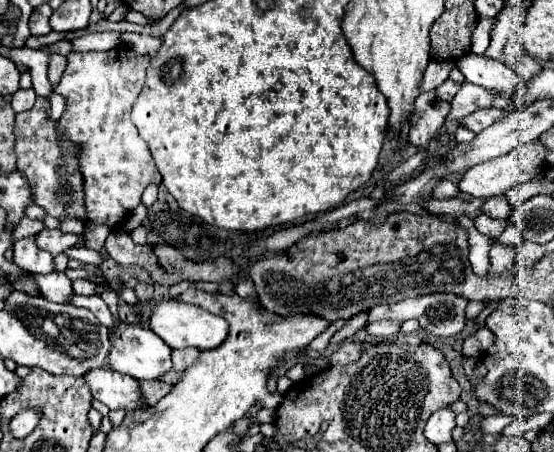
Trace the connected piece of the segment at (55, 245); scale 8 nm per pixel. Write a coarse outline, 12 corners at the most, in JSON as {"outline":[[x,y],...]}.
{"outline":[[62,230],[36,234],[38,248],[52,256],[86,246],[82,234]]}

